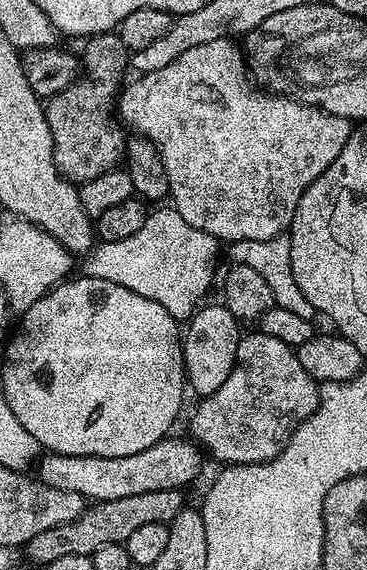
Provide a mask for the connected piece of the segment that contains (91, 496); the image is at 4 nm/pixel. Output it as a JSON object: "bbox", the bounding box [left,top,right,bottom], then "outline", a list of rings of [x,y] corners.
{"bbox":[37,437,203,501],"outline":[[[167,437],[140,453],[128,457],[88,457],[87,455],[55,455],[46,453],[37,460],[38,482],[52,489],[68,489],[80,493],[88,501],[116,501],[116,497],[133,497],[135,493],[156,493],[159,489],[182,491],[202,471],[203,452],[197,443]]]}

